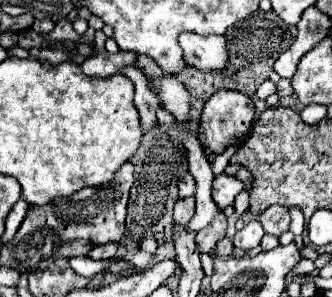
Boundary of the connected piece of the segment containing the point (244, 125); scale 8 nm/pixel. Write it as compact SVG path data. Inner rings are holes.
M234 90L216 92L202 110L204 146L214 154L222 154L228 146L240 144L250 134L252 122L254 104L248 96Z

